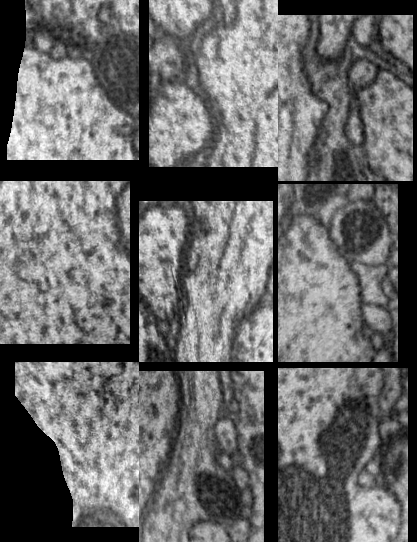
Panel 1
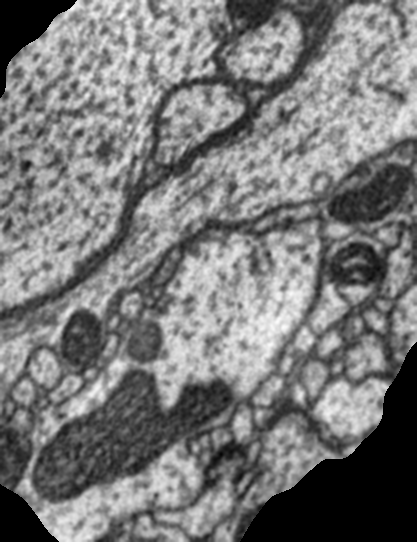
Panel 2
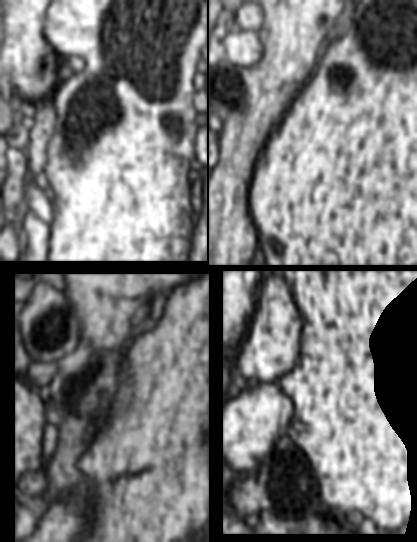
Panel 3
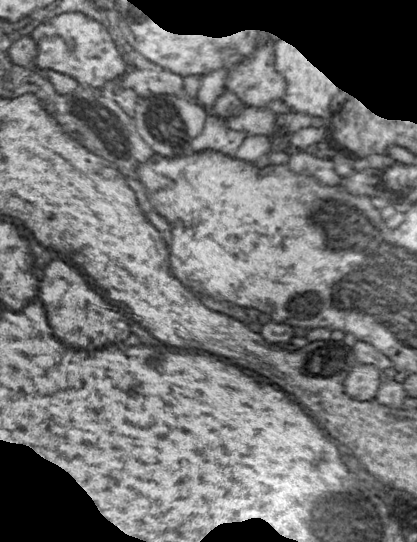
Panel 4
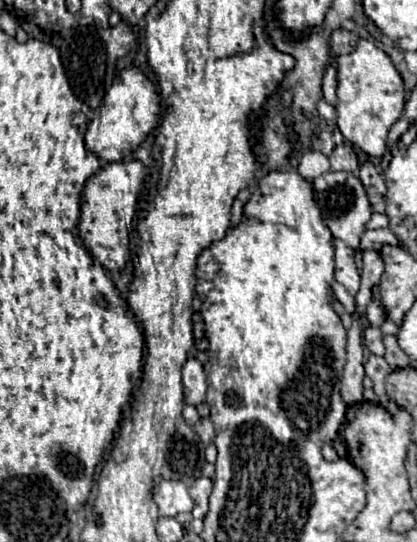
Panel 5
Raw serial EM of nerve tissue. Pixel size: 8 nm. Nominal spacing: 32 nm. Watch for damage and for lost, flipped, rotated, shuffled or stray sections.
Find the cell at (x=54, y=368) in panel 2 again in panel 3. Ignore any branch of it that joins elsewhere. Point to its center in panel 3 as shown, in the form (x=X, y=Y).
(x=243, y=48)

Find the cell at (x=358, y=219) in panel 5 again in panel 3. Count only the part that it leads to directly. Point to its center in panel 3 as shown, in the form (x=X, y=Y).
(x=49, y=330)

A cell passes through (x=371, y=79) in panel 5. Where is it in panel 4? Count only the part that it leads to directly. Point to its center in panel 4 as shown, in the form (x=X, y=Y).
(x=79, y=46)

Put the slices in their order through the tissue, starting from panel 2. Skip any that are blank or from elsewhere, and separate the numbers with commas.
2, 4, 1, 3, 5

